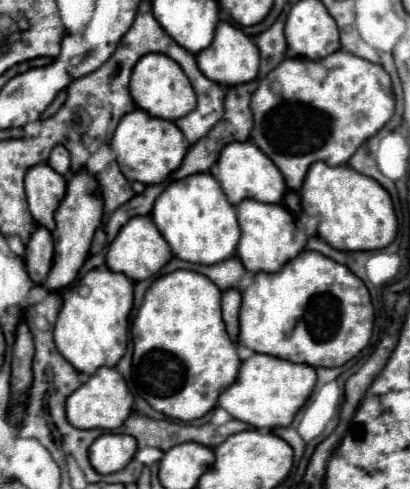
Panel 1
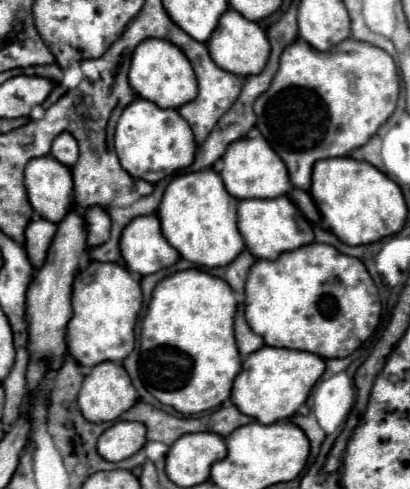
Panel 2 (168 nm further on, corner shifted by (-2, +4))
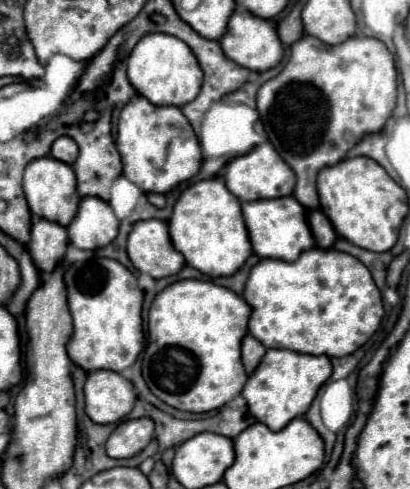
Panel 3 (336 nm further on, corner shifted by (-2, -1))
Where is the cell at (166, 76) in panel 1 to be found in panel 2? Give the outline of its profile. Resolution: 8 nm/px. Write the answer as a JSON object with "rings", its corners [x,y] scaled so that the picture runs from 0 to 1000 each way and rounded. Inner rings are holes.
{"rings":[[[356,80],[327,100],[312,162],[317,162],[322,182],[341,198],[351,198],[390,219],[415,219],[415,223],[434,223],[434,219],[463,211],[483,190],[478,153],[473,153],[473,141],[463,133],[459,117],[449,112],[449,104],[434,92],[400,84],[400,80]]]}

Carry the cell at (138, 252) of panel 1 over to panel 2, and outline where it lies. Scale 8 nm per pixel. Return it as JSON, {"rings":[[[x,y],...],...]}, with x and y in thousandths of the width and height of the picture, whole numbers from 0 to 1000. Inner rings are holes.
{"rings":[[[380,440],[322,448],[293,489],[293,513],[322,558],[371,562],[424,542],[439,517],[410,501]]]}

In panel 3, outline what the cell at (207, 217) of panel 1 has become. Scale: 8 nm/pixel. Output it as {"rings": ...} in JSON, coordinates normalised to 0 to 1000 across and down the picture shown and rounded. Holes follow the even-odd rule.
{"rings":[[[537,360],[488,368],[459,380],[420,425],[410,450],[415,487],[429,511],[449,519],[454,540],[488,552],[502,564],[566,564],[615,515],[605,474],[590,450],[590,429],[580,405],[551,384]]]}

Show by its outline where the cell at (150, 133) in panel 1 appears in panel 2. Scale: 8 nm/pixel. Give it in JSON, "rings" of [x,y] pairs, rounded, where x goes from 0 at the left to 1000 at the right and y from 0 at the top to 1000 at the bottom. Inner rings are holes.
{"rings":[[[332,198],[293,235],[278,276],[293,337],[327,362],[361,374],[385,374],[468,337],[478,288],[463,256],[429,223],[390,223],[380,211]]]}

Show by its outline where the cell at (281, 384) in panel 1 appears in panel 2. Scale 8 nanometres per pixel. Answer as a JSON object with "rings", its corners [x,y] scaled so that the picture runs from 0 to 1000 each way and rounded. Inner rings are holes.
{"rings":[[[644,706],[595,734],[590,759],[580,763],[566,791],[566,820],[590,845],[605,845],[610,853],[649,869],[707,857],[746,824],[766,783],[780,775],[790,755],[795,742],[780,726]]]}

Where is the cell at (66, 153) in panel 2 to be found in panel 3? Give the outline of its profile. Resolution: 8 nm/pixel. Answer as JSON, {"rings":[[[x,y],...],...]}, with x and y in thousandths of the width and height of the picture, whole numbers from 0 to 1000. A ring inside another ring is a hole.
{"rings":[[[146,278],[146,282],[127,294],[122,319],[137,323],[137,327],[146,327],[146,331],[180,335],[180,327],[190,323],[190,299],[185,299],[185,290],[180,290],[171,278]]]}

